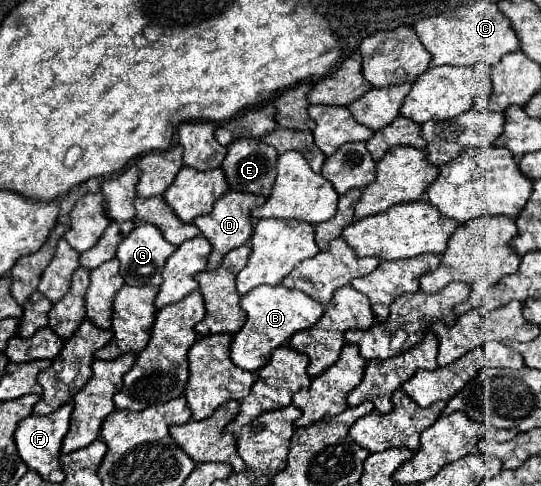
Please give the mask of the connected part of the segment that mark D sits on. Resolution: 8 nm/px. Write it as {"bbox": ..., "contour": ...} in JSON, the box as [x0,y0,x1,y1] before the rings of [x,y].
{"bbox":[194,189,266,271],"contour":[[[230,189],[226,195],[222,195],[216,203],[214,203],[214,209],[212,213],[208,215],[202,215],[198,219],[194,219],[194,225],[202,231],[202,235],[212,243],[212,253],[208,257],[208,267],[210,271],[214,271],[216,267],[220,267],[222,259],[226,253],[230,253],[232,249],[240,247],[240,245],[246,245],[252,231],[254,231],[254,225],[252,225],[252,209],[254,207],[260,207],[262,203],[266,201],[264,195],[254,195],[254,193],[240,193],[240,191],[234,191]]]}

